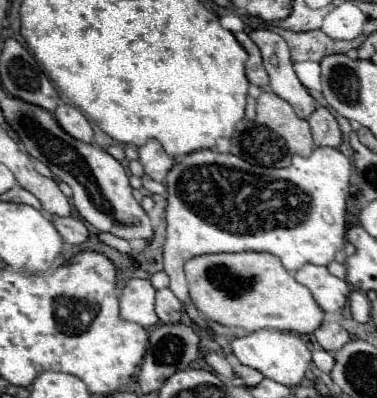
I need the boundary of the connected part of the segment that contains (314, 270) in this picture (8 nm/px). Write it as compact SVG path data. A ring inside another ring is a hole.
M307 263L299 271L295 271L295 279L311 291L313 299L325 313L341 311L351 293L347 281L331 275L327 267L317 267L313 263Z

